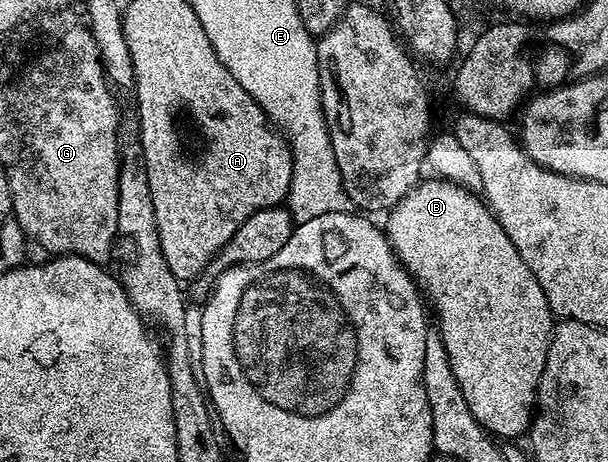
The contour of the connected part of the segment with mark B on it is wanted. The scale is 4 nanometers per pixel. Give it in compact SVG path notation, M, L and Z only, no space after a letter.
M420 180L419 184L414 185L386 214L387 225L385 224L385 232L387 242L391 244L391 250L395 252L395 258L402 263L407 274L411 276L412 281L421 290L422 296L430 304L431 301L435 304L433 317L434 320L435 317L439 320L437 332L445 343L445 355L449 355L449 367L453 367L453 375L457 375L457 383L465 395L465 403L469 403L469 411L473 411L477 423L496 438L519 439L515 437L521 436L522 433L524 436L530 430L531 418L535 411L535 392L539 389L541 371L545 367L545 359L549 351L549 343L551 342L551 331L553 328L551 308L545 299L545 291L541 291L541 283L537 283L537 275L533 275L533 271L529 271L529 263L525 263L525 259L519 254L517 247L513 247L509 235L505 235L501 223L495 218L486 200L478 192L464 189L462 185L454 180L430 180Z

